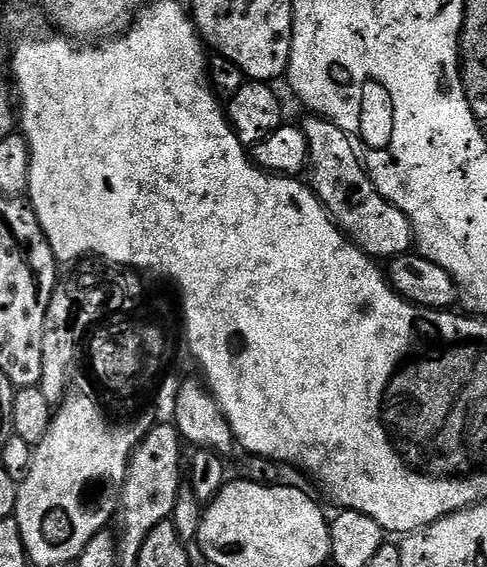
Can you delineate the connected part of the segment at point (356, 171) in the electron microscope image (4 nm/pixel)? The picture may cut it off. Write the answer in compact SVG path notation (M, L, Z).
M311 113L301 123L309 141L309 164L305 175L317 198L323 202L332 220L351 242L356 243L376 261L390 261L398 255L408 254L415 243L415 234L401 209L397 209L381 193L367 176L356 144L337 124Z

